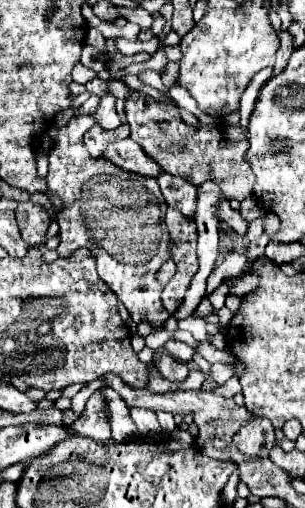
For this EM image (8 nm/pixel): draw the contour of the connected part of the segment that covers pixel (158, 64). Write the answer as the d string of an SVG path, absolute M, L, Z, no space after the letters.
M158 49L158 51L152 55L152 59L150 59L148 63L138 65L138 71L142 71L142 69L154 69L154 71L162 73L164 67L166 67L166 63L168 63L168 59L164 57L164 49Z

